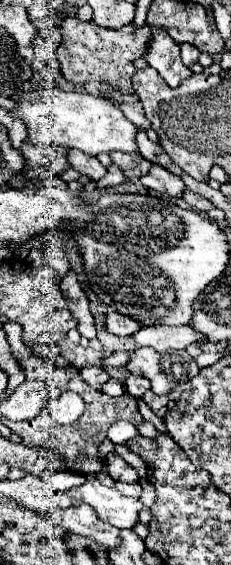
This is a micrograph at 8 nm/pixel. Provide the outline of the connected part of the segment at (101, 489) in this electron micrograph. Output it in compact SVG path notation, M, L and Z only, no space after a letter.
M87 478L85 484L67 490L67 494L89 504L103 522L109 522L115 528L133 528L137 524L137 514L143 508L141 500L121 496L115 488L103 486L97 478Z

